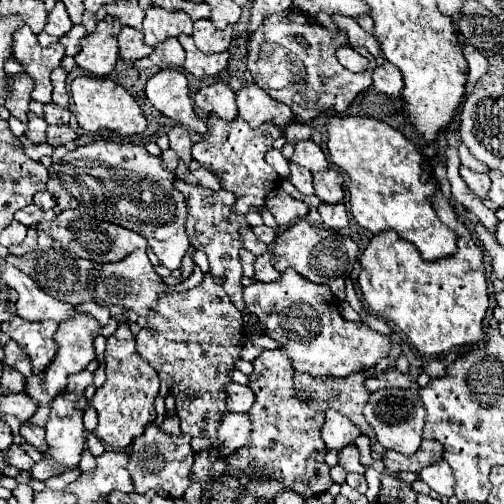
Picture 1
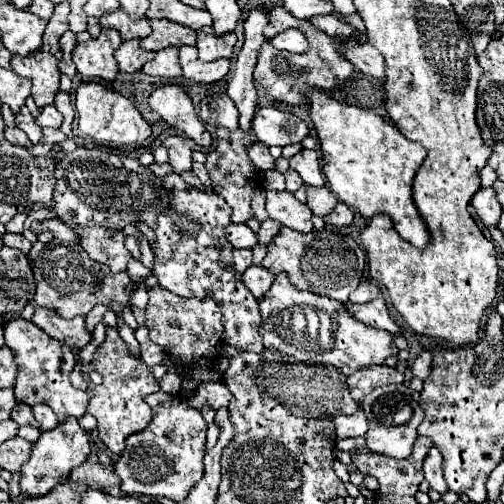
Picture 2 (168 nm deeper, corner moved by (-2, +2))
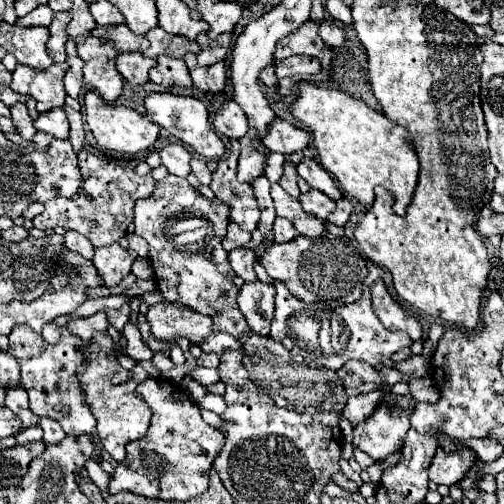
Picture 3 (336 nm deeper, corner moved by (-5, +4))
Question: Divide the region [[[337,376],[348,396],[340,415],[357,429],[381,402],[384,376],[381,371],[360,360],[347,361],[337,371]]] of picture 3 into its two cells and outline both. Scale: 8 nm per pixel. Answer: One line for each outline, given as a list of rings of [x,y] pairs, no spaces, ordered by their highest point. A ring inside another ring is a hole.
[[[347,361],[337,371],[337,376],[341,384],[344,385],[347,396],[383,390],[384,376],[381,371],[378,371],[372,365],[368,365],[365,361]]]
[[[372,391],[370,393],[348,396],[347,403],[341,411],[341,417],[344,417],[357,429],[362,422],[373,413],[378,402],[381,402],[383,391]]]

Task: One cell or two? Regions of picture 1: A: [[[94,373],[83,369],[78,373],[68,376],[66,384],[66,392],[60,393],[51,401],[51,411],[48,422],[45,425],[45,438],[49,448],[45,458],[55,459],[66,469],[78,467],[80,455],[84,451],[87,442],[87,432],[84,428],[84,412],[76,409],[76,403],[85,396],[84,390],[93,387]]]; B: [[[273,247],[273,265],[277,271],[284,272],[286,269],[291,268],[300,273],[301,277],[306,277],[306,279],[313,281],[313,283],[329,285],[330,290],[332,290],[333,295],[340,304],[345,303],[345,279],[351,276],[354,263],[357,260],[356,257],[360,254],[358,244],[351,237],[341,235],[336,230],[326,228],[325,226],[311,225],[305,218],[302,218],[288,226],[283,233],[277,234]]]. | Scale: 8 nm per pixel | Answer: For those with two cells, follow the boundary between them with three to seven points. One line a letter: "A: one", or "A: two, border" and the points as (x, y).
A: one
B: one

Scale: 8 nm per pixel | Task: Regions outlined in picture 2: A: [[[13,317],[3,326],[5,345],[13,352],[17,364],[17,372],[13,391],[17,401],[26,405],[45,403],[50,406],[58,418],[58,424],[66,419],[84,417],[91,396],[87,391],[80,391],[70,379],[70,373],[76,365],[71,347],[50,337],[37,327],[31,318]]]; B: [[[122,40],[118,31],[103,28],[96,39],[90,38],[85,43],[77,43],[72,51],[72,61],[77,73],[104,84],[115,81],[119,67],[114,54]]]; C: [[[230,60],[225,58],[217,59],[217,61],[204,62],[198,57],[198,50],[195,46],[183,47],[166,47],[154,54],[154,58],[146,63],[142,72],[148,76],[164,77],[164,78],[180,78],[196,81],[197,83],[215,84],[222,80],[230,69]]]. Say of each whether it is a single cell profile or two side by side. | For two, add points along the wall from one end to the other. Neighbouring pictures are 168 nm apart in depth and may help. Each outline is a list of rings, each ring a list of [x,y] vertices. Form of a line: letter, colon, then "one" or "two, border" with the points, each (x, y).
A: one
B: one
C: two, border (179, 47), (178, 62), (183, 75)

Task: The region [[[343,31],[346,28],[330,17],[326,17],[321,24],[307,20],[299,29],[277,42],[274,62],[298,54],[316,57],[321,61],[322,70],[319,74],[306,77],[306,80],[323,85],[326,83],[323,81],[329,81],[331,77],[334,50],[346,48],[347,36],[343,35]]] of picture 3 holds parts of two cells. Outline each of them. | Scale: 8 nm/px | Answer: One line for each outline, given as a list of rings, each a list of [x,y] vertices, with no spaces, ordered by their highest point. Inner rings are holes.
[[[326,17],[326,19],[319,24],[319,36],[325,45],[332,48],[332,50],[340,47],[346,48],[347,36],[346,34],[343,35],[343,31],[346,31],[346,28],[330,17]]]
[[[307,20],[299,29],[293,31],[287,37],[277,42],[274,53],[274,62],[288,59],[293,55],[303,54],[316,57],[321,61],[322,70],[319,74],[308,76],[306,80],[312,84],[323,85],[331,77],[331,64],[333,62],[334,50],[325,45],[319,36],[319,24]]]

